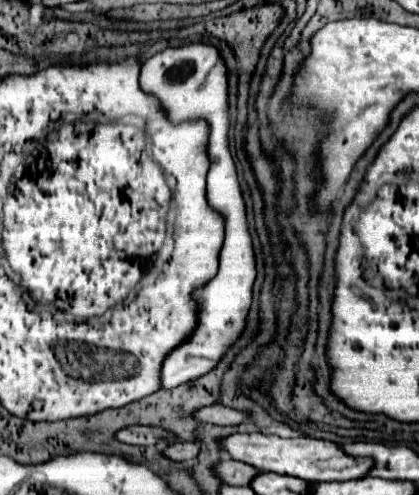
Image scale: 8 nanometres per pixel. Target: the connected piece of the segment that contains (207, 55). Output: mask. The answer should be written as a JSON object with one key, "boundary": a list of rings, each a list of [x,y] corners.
{"boundary":[[[194,42],[178,48],[166,48],[156,56],[148,58],[142,66],[140,86],[146,92],[152,92],[160,98],[162,106],[168,110],[174,122],[182,122],[188,118],[206,118],[210,124],[210,172],[208,172],[208,204],[218,210],[226,220],[226,240],[220,252],[220,268],[214,280],[210,280],[202,290],[196,292],[200,300],[200,320],[198,328],[190,342],[178,346],[162,366],[162,386],[176,388],[180,384],[192,382],[196,378],[206,376],[216,368],[216,364],[224,358],[228,348],[242,336],[252,304],[252,286],[256,280],[256,256],[252,248],[252,238],[246,220],[246,204],[242,198],[242,188],[236,174],[236,164],[232,160],[228,148],[228,68],[224,64],[226,74],[202,74],[202,68],[216,64],[224,58],[216,46]]]}

